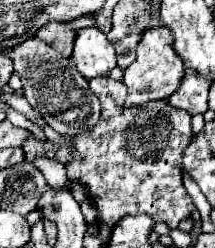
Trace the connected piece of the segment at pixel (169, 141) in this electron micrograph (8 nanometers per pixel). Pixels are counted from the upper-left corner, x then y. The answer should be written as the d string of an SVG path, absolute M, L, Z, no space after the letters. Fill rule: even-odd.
M112 77L90 81L94 95L100 99L102 115L98 123L72 137L70 143L56 145L30 137L22 143L28 161L46 155L68 169L70 183L80 183L88 189L90 199L98 209L98 225L112 229L126 215L148 213L154 221L164 221L170 229L194 211L194 201L182 183L182 153L192 139L190 115L174 111L168 101L150 101L140 107L124 107L126 85Z

